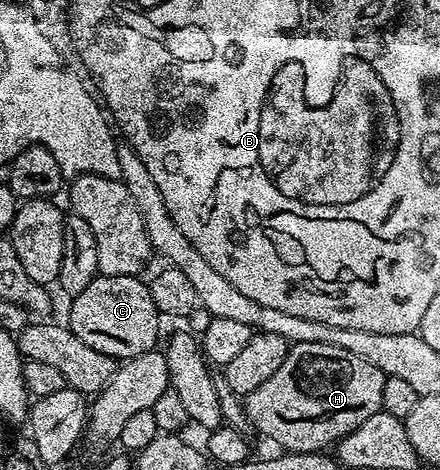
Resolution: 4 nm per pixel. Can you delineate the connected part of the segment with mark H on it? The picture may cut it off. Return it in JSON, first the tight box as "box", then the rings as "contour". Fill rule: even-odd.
{"box":[246,341,387,453],"contour":[[[296,341],[288,348],[285,363],[277,367],[277,372],[269,375],[269,379],[265,379],[265,383],[261,383],[257,391],[246,394],[247,413],[269,440],[280,445],[280,450],[289,453],[327,451],[358,425],[365,423],[369,415],[382,410],[383,388],[387,378],[373,363],[365,363],[365,359],[353,355],[353,351],[345,351],[345,347]]]}

